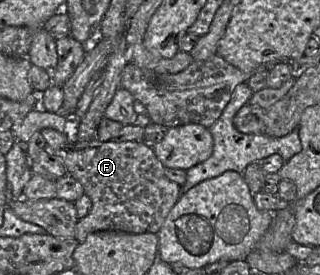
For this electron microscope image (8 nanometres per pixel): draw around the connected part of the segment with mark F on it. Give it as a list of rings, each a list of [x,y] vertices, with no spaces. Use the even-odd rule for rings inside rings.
[[[97,137],[89,141],[68,142],[55,149],[66,167],[67,173],[78,180],[84,193],[91,199],[92,207],[89,213],[78,220],[76,224],[76,239],[82,243],[88,234],[97,231],[122,231],[127,233],[157,233],[161,228],[171,208],[180,198],[181,186],[166,177],[165,167],[157,159],[153,147],[139,141],[100,141]]]

